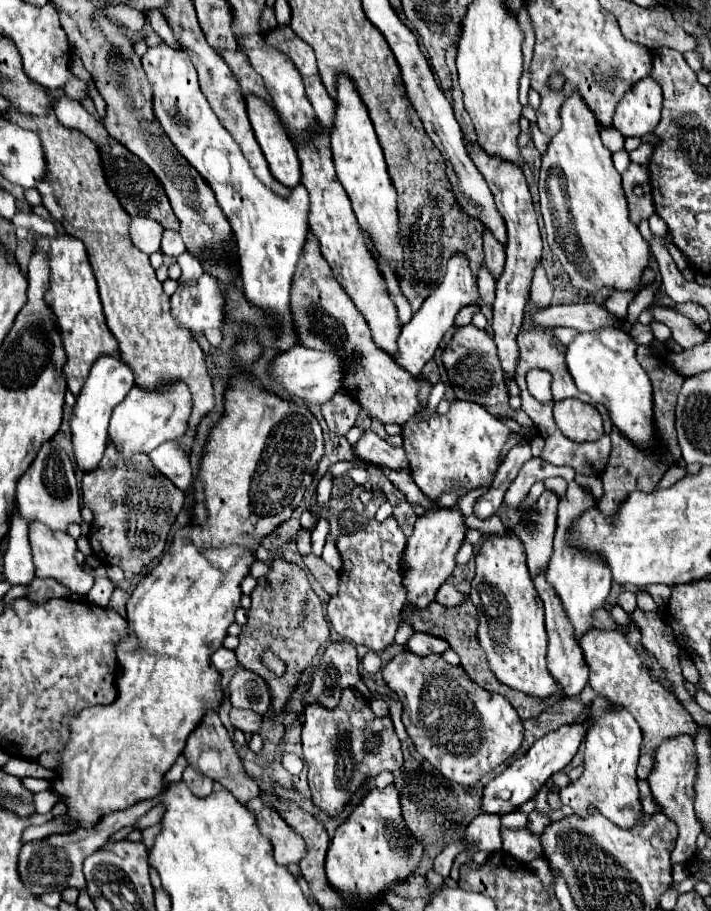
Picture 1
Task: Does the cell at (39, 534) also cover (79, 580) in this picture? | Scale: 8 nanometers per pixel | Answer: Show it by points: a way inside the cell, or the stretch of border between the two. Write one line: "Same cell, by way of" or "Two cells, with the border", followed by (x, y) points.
Same cell, by way of (54, 563)

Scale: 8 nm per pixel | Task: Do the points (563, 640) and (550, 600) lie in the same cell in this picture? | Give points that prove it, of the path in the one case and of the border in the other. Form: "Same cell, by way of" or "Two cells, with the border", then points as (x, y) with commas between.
Same cell, by way of (560, 629)

